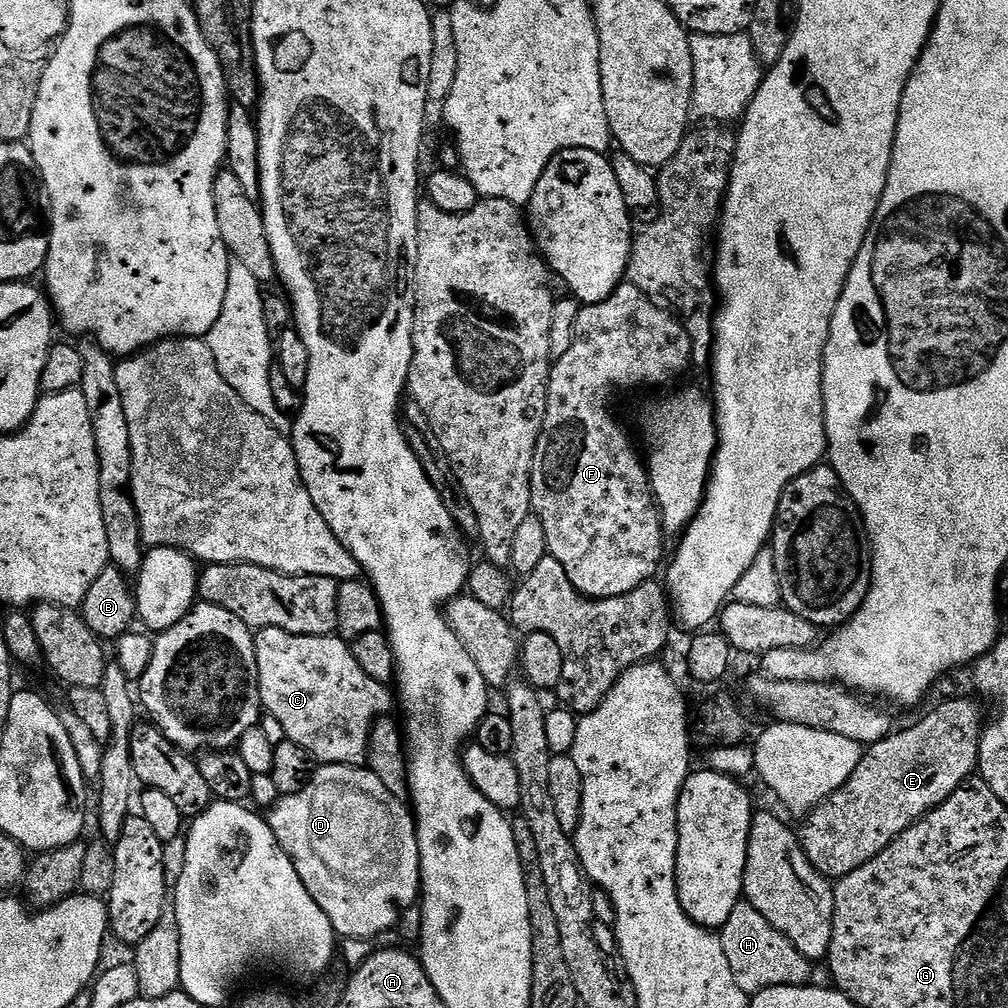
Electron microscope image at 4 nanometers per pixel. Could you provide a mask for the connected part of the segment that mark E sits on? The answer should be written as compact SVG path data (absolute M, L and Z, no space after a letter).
M960 696L957 700L942 701L933 712L926 713L917 724L910 725L905 732L893 731L886 739L878 741L877 744L867 745L863 758L858 762L858 770L854 770L854 774L850 774L850 778L842 787L834 794L830 794L830 798L823 800L814 811L803 817L804 825L799 825L800 844L814 867L833 882L841 880L846 874L858 870L858 866L866 866L866 862L870 862L870 858L878 858L878 854L882 854L882 850L886 850L886 846L890 846L890 842L894 842L894 838L898 838L910 825L917 824L927 812L933 812L938 806L942 806L942 802L946 802L946 798L950 798L950 794L954 794L954 790L958 790L977 771L980 763L980 736L984 732L985 723L986 716L980 713L979 706L974 701Z

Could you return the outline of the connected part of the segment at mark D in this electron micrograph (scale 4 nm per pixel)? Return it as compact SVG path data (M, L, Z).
M326 764L312 773L312 781L298 794L280 796L267 813L268 825L282 850L294 862L298 878L322 906L337 937L368 940L388 932L408 907L421 899L420 850L416 818L405 801L394 798L366 766Z

